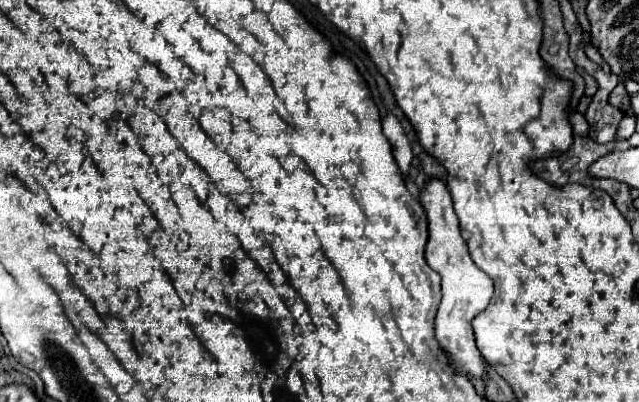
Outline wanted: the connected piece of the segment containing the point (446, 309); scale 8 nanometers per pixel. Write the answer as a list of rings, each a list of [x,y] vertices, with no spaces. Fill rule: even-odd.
[[[428,177],[424,187],[420,189],[418,199],[426,211],[428,221],[428,243],[424,249],[424,259],[442,279],[442,299],[436,311],[436,339],[440,341],[442,349],[450,355],[450,361],[458,367],[460,373],[484,379],[488,363],[476,347],[470,323],[480,311],[488,307],[494,295],[494,283],[482,269],[474,265],[474,261],[468,255],[468,247],[460,235],[458,217],[452,209],[452,197],[446,189],[446,183],[438,177]]]

